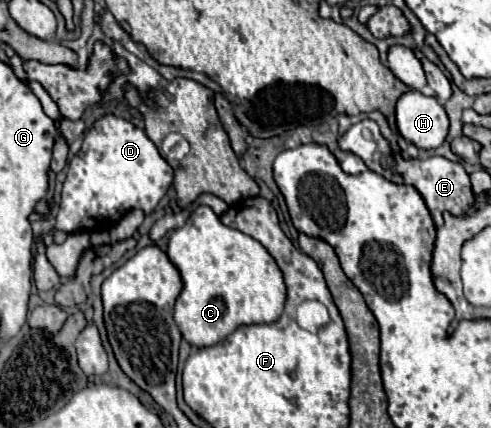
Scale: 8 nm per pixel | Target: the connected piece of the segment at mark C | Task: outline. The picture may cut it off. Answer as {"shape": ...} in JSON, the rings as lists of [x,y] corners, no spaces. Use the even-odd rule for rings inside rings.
{"shape":[[[197,207],[187,223],[171,233],[167,255],[183,277],[175,323],[189,345],[211,347],[241,325],[273,323],[281,317],[285,283],[275,259],[253,237],[225,227],[209,207]]]}

